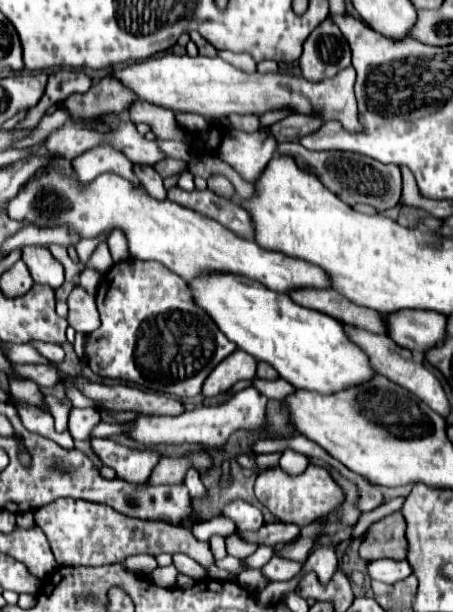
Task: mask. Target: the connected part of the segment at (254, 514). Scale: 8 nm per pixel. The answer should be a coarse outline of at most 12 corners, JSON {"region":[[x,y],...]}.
{"region":[[232,500],[220,514],[234,520],[242,532],[264,526],[260,508]]}

